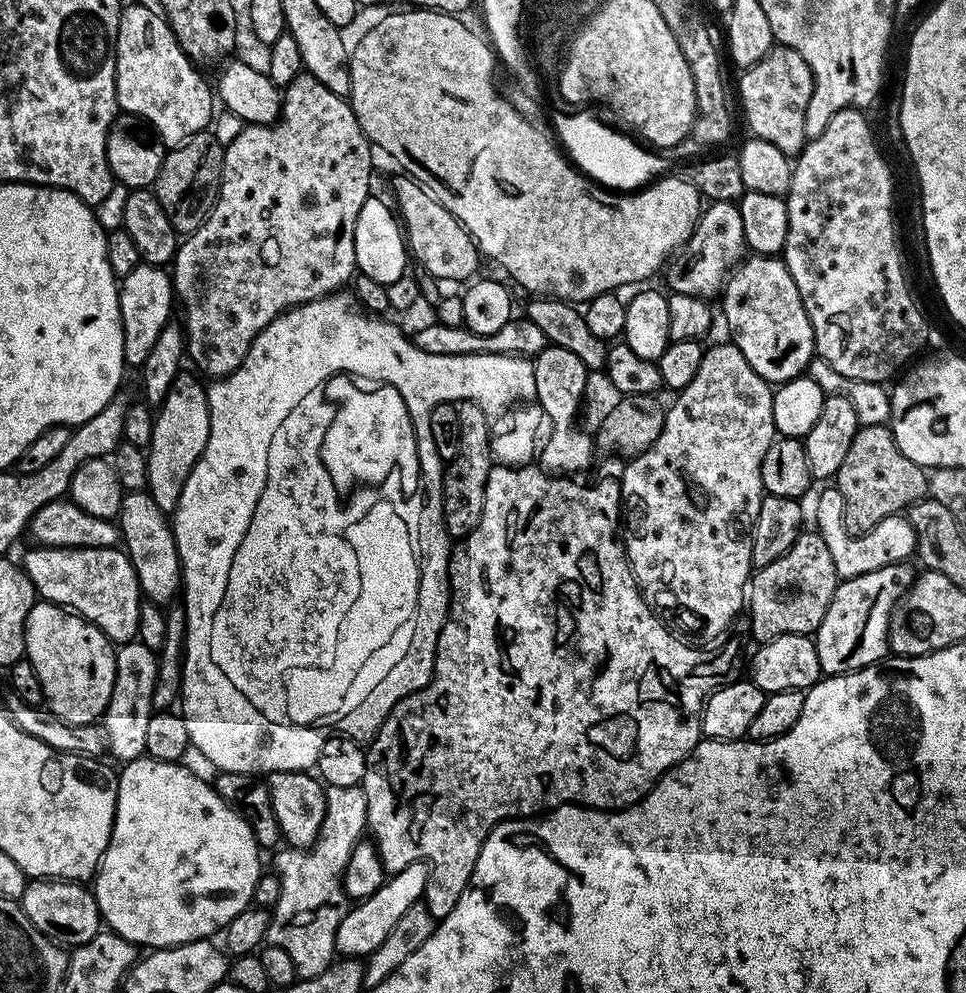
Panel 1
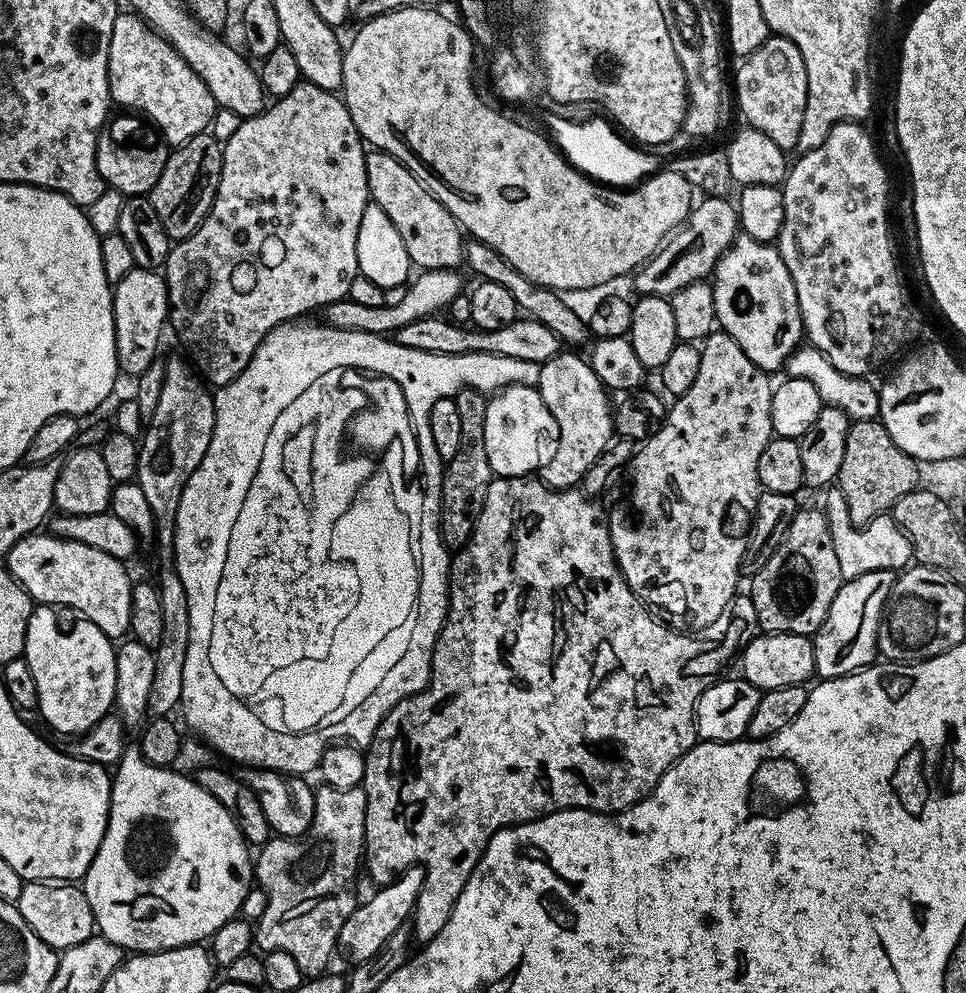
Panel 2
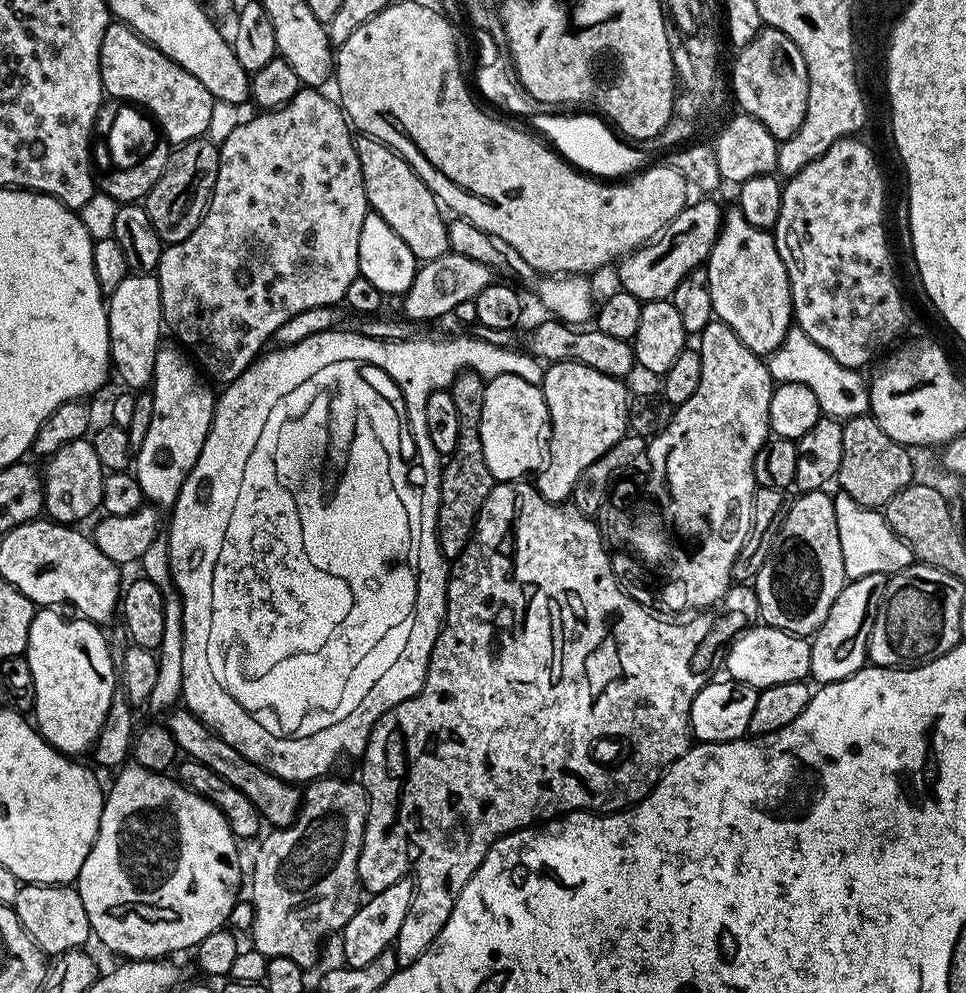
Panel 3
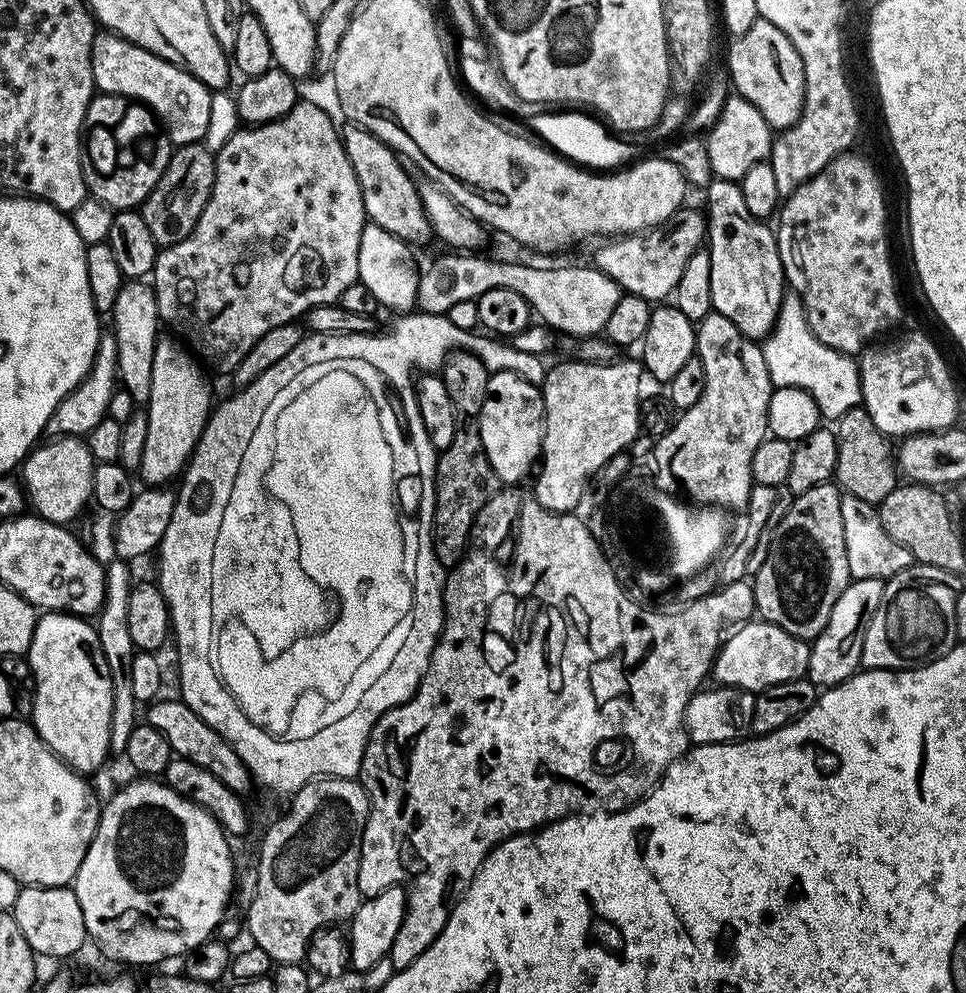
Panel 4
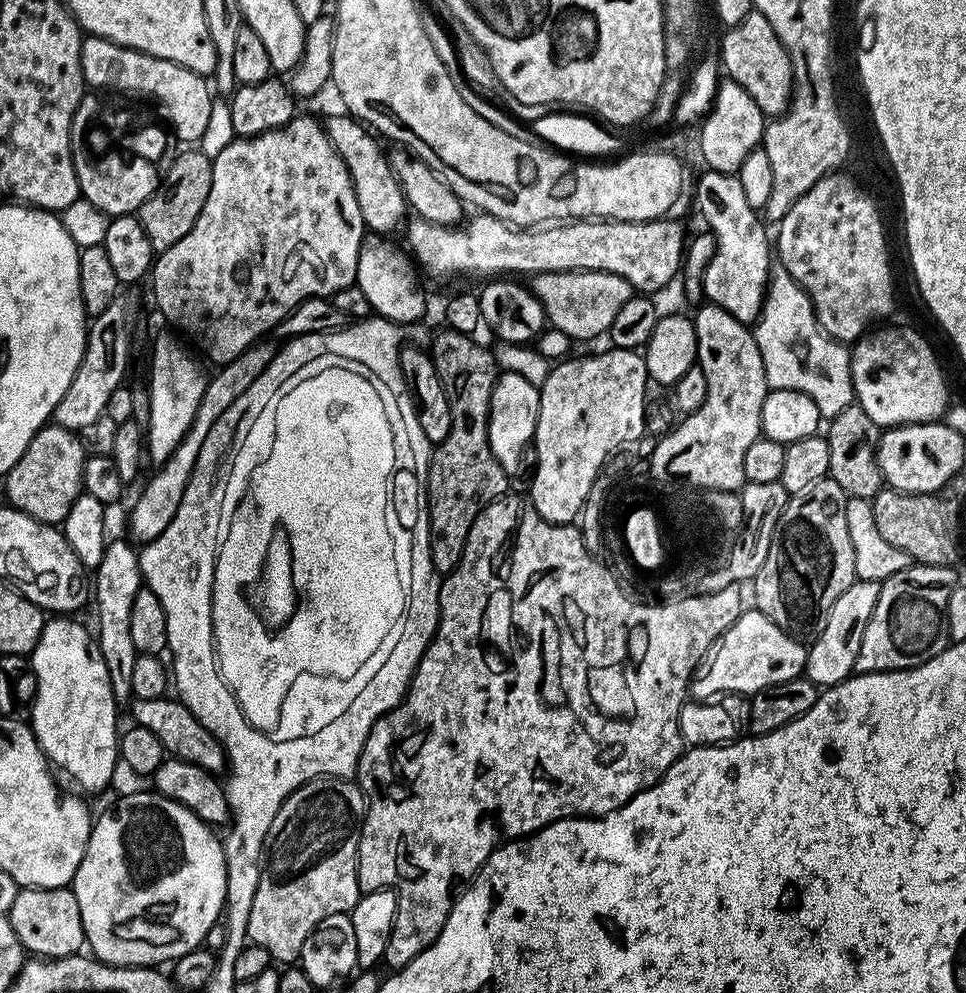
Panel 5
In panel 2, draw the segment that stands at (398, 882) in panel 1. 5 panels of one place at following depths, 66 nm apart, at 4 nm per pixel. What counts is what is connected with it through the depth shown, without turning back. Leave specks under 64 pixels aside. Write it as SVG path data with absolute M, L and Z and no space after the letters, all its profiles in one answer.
M417 866L408 868L400 873L395 880L377 887L376 893L368 901L357 903L356 909L346 918L346 926L340 931L339 955L344 955L349 960L349 965L355 966L374 958L378 950L382 950L382 942L394 934L394 930L405 927L406 921L411 917L418 894L422 890L424 869Z

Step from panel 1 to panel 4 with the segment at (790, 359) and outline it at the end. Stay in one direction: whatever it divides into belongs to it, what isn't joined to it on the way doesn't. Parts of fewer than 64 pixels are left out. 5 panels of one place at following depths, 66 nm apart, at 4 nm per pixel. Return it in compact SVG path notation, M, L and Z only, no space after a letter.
M713 178L706 187L706 194L706 247L710 258L708 281L713 309L718 314L730 318L730 322L734 322L734 326L738 326L738 330L742 330L744 336L757 342L763 341L776 327L780 303L786 295L784 267L778 254L775 231L763 219L750 214L743 198L743 190L737 181Z

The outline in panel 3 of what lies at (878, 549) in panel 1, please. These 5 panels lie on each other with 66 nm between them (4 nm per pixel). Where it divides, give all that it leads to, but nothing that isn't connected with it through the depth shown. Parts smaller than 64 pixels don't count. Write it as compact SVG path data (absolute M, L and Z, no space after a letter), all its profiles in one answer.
M837 491L832 496L834 518L838 518L838 542L842 542L842 566L844 575L849 581L866 578L870 574L891 576L909 568L914 563L910 546L890 530L883 511L874 508L863 508L850 494Z

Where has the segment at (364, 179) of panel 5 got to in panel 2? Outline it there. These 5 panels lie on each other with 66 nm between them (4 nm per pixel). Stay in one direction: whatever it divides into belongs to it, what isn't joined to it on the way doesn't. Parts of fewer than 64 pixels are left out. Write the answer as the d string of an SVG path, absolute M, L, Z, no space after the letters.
M369 151L366 155L366 178L368 179L368 194L371 203L382 206L382 210L386 210L386 218L390 218L390 222L394 222L398 234L402 237L402 243L406 246L406 254L417 269L459 269L464 264L466 236L460 224L450 214L448 207L402 161L394 158L388 152Z

